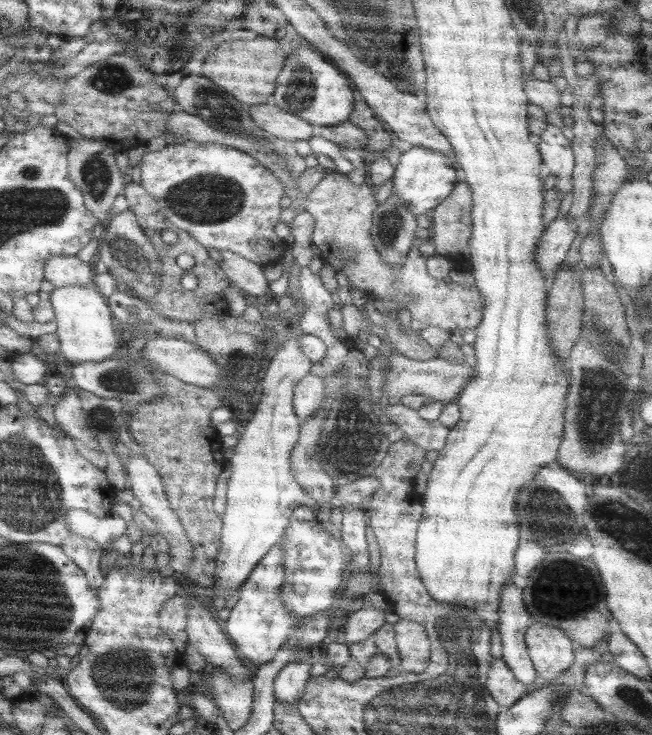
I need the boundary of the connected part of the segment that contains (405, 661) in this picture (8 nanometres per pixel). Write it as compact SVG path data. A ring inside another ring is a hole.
M399 619L393 624L403 674L418 676L428 667L431 645L425 628L413 620Z

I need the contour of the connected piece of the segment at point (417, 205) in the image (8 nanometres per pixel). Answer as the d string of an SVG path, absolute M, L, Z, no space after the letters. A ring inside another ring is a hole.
M414 146L400 157L392 178L392 194L406 205L410 213L420 216L420 214L429 214L442 203L442 200L450 196L459 180L459 171L444 155L432 152L428 148Z

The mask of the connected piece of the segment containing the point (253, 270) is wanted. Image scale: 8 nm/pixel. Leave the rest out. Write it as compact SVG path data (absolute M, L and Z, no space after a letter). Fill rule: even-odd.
M208 250L208 254L224 271L231 286L248 292L262 301L271 301L269 284L264 277L264 266L229 250Z

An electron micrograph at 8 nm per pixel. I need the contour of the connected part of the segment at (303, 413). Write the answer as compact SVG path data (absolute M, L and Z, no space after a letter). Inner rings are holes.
M307 374L294 387L293 409L298 420L306 422L309 416L314 416L325 403L325 380L323 378Z

